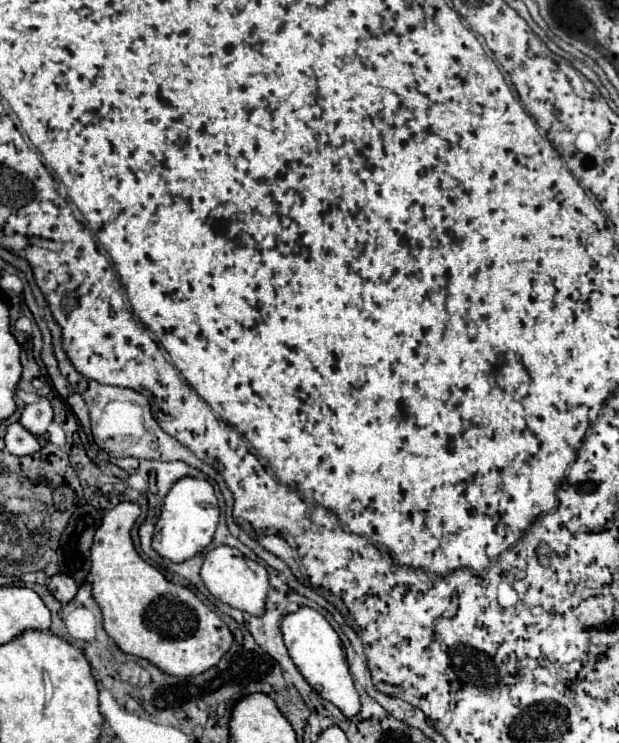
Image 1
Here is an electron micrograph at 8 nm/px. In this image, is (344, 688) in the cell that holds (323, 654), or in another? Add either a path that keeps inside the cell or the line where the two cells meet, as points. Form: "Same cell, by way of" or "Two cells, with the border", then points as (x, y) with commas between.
Same cell, by way of (328, 673)

